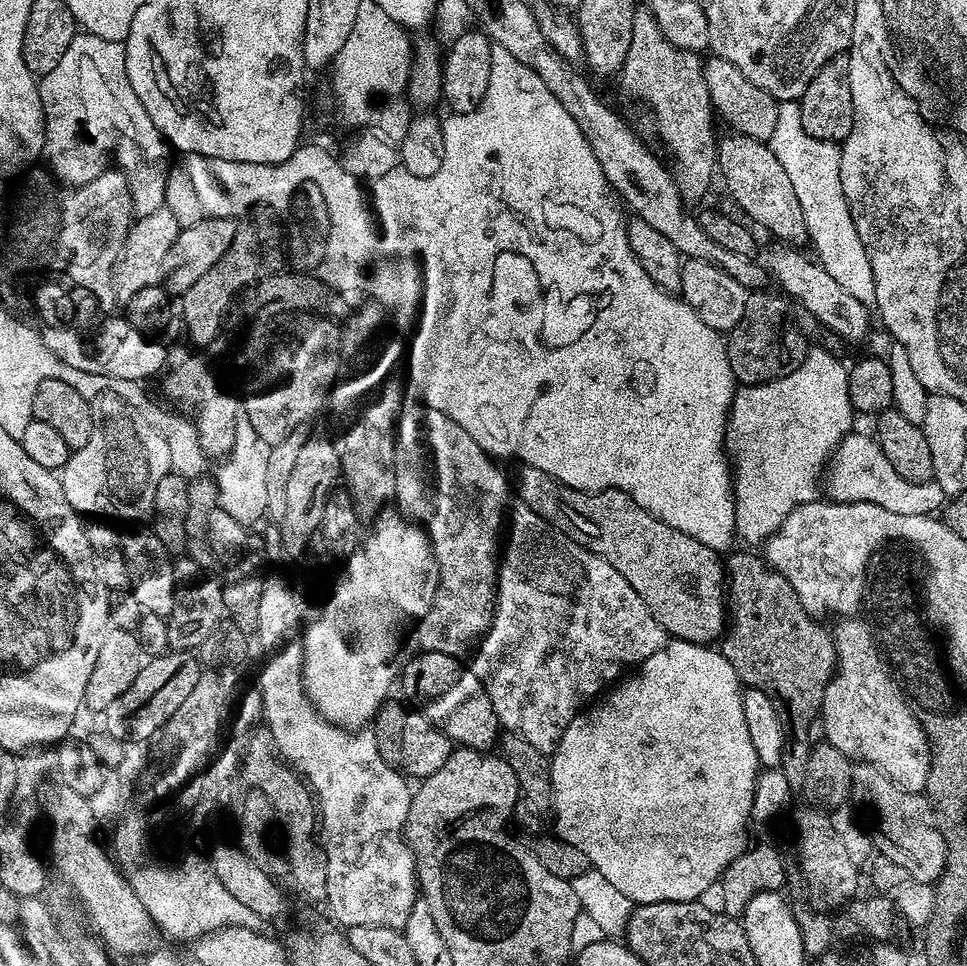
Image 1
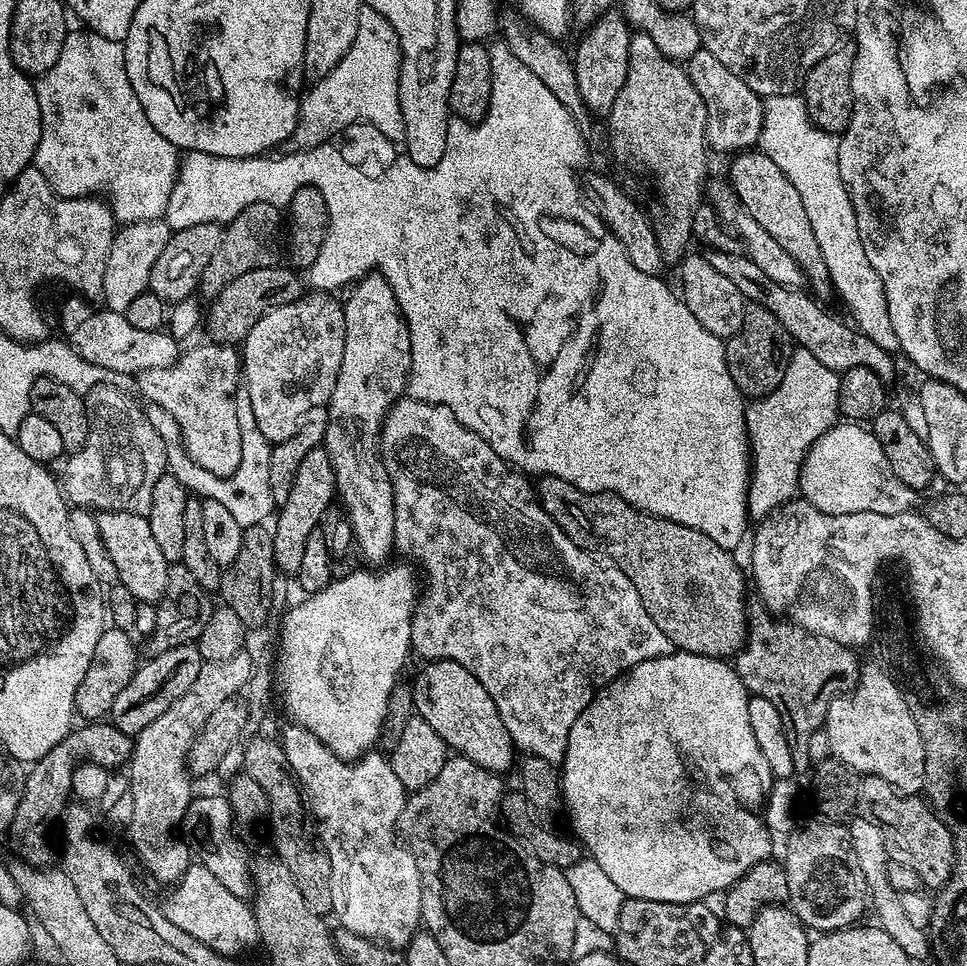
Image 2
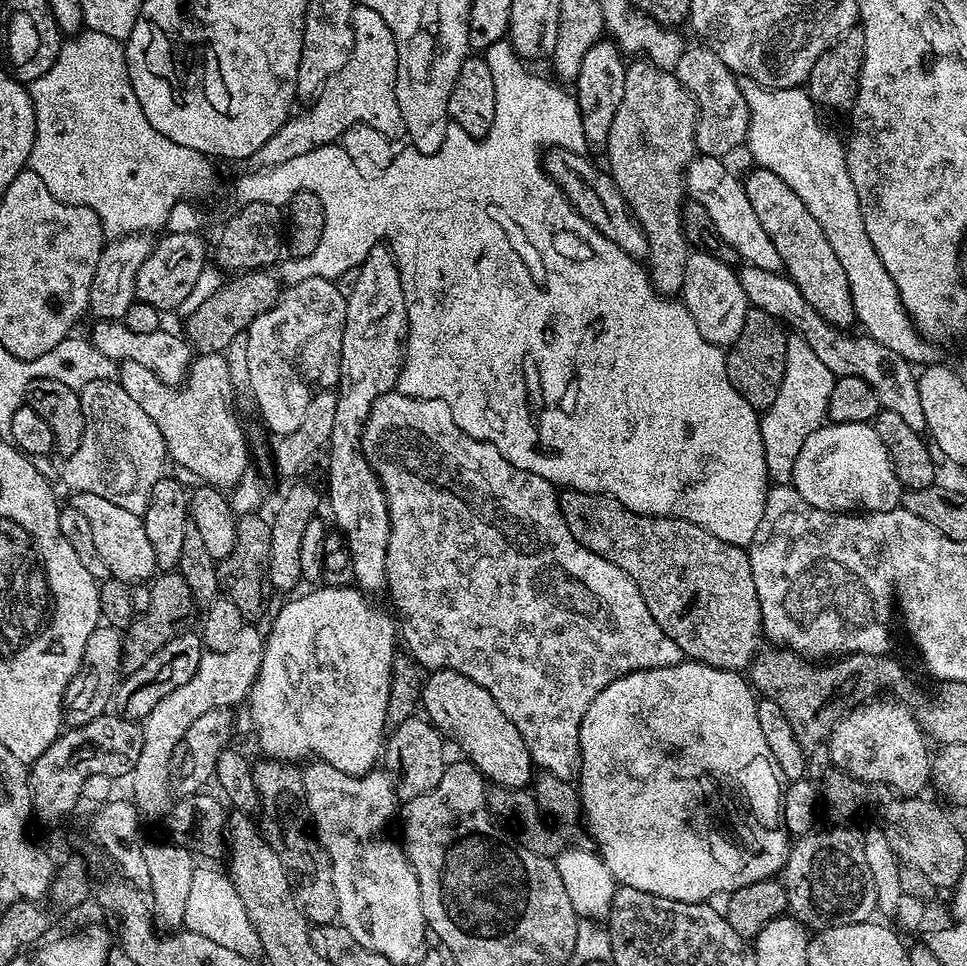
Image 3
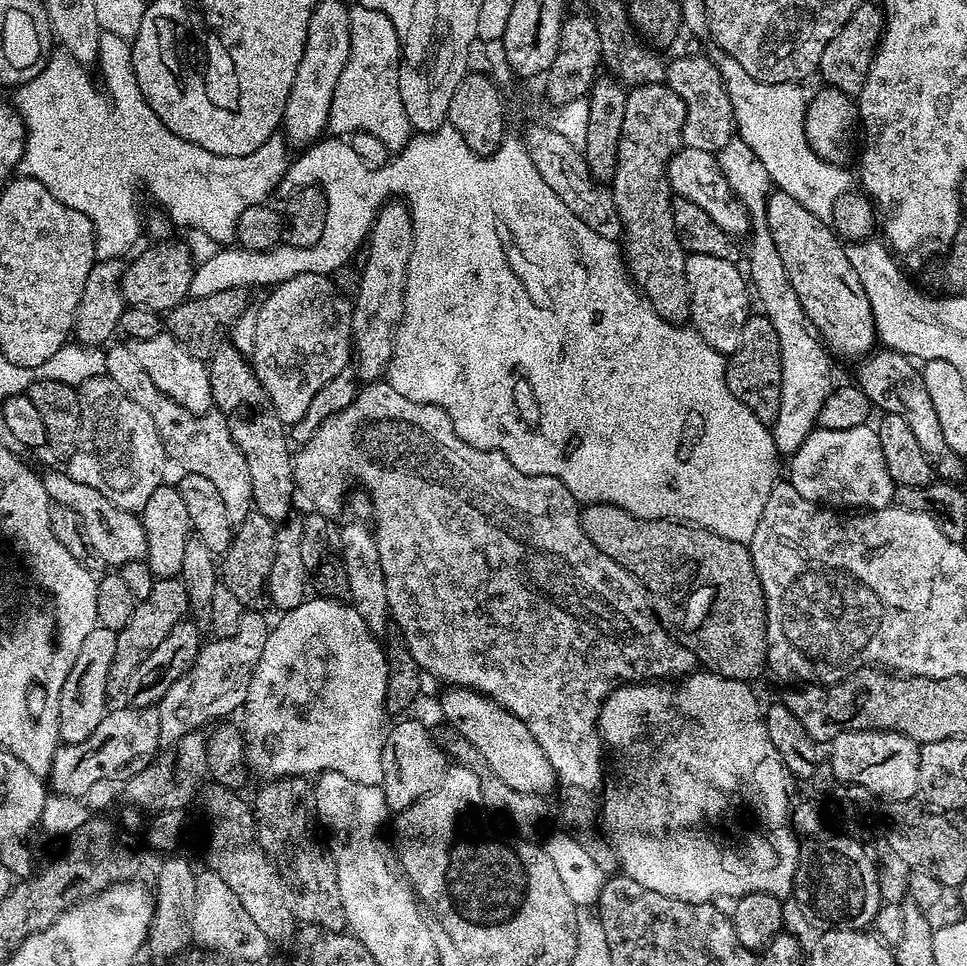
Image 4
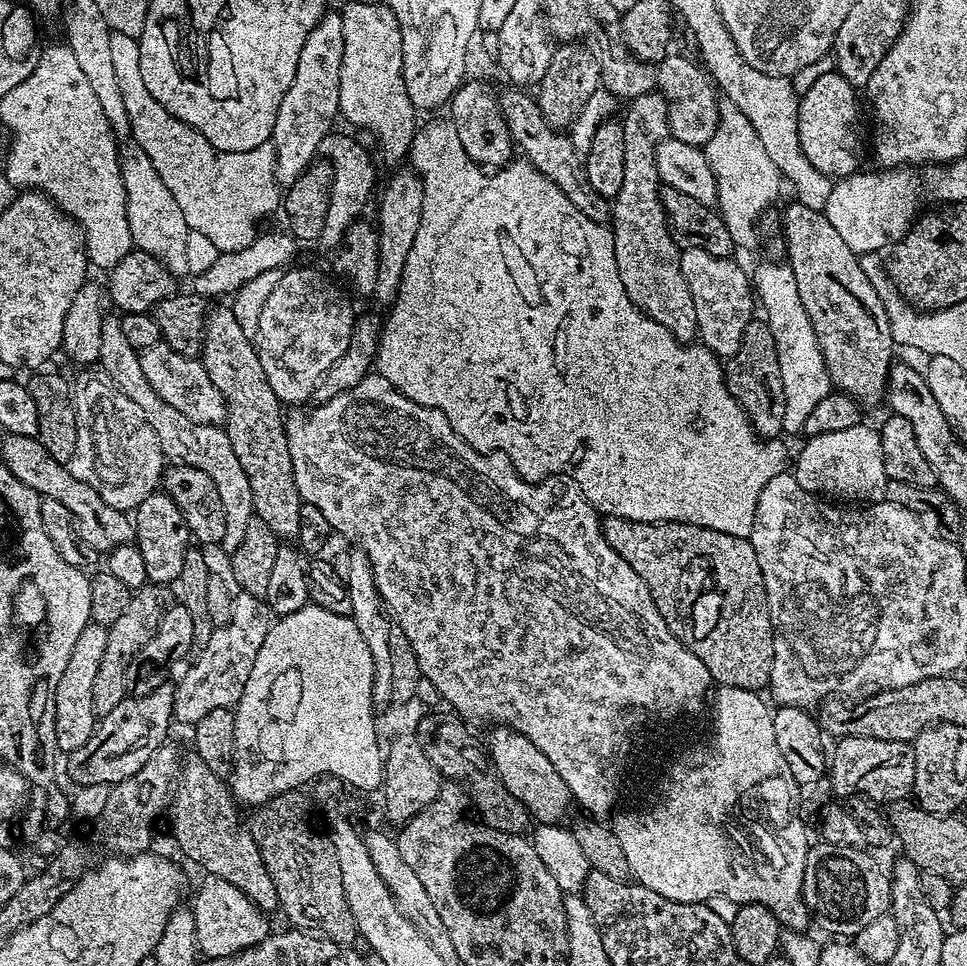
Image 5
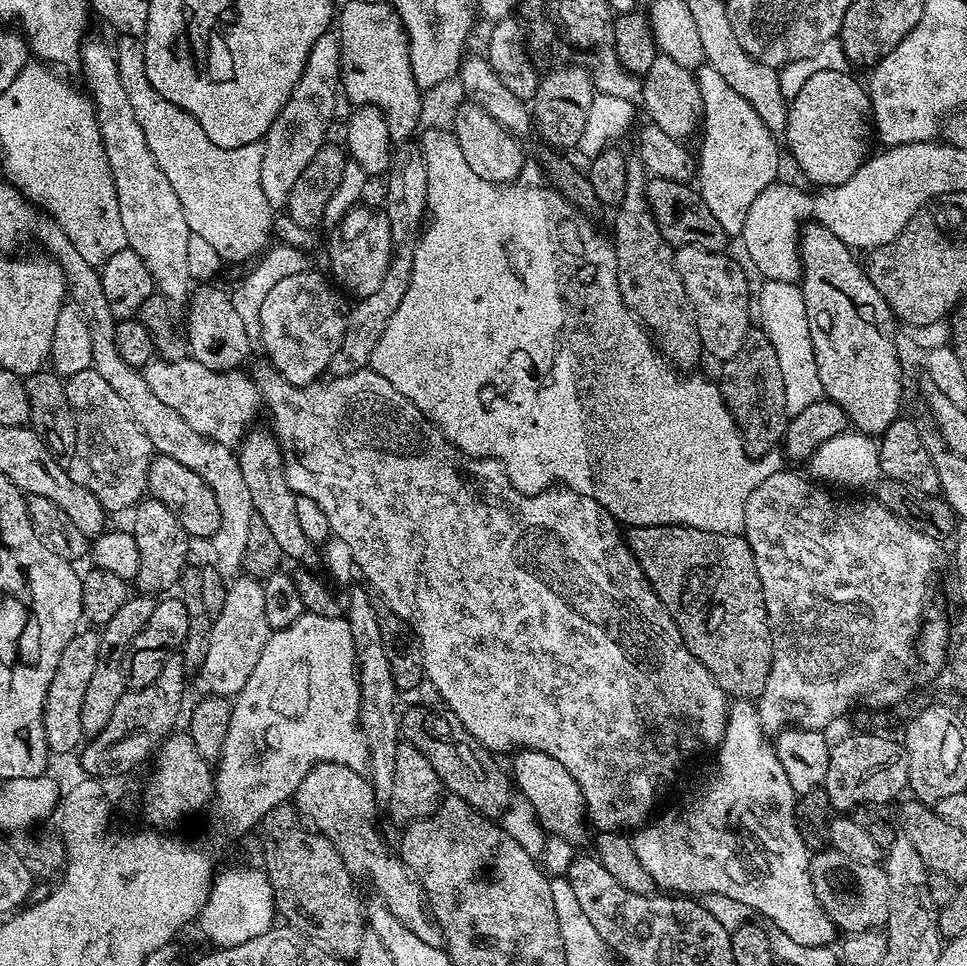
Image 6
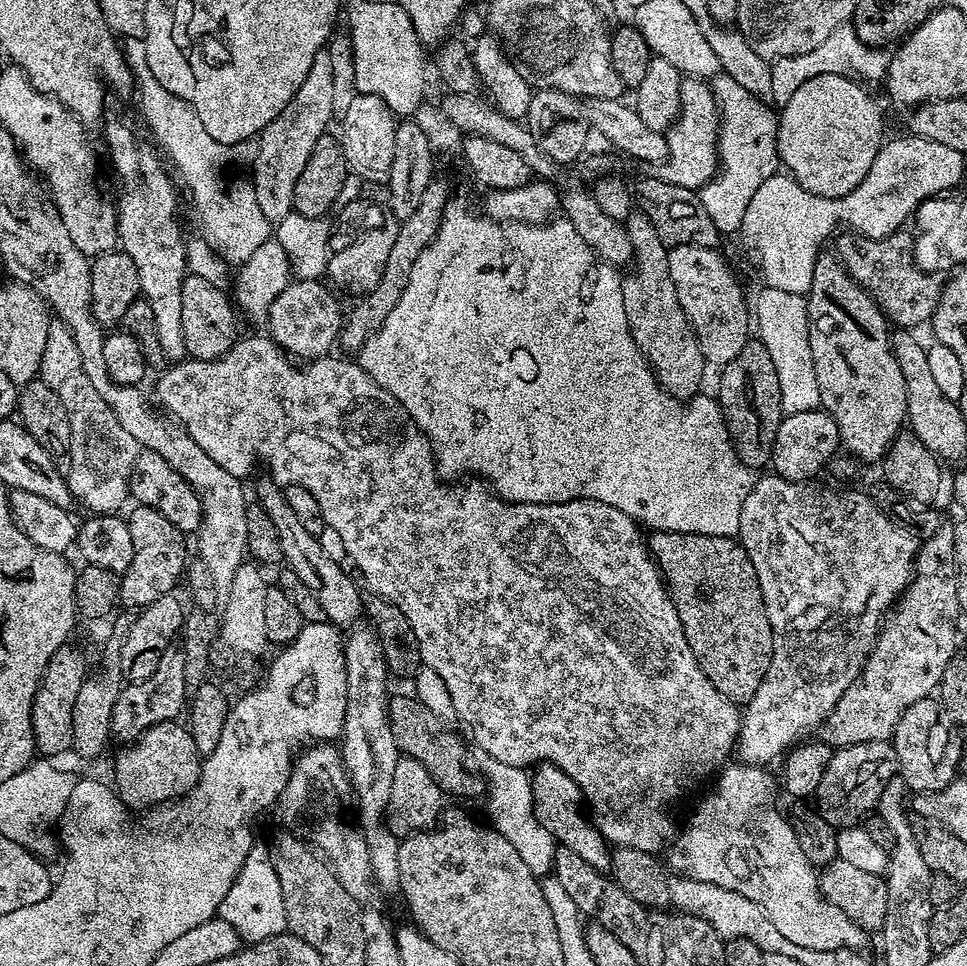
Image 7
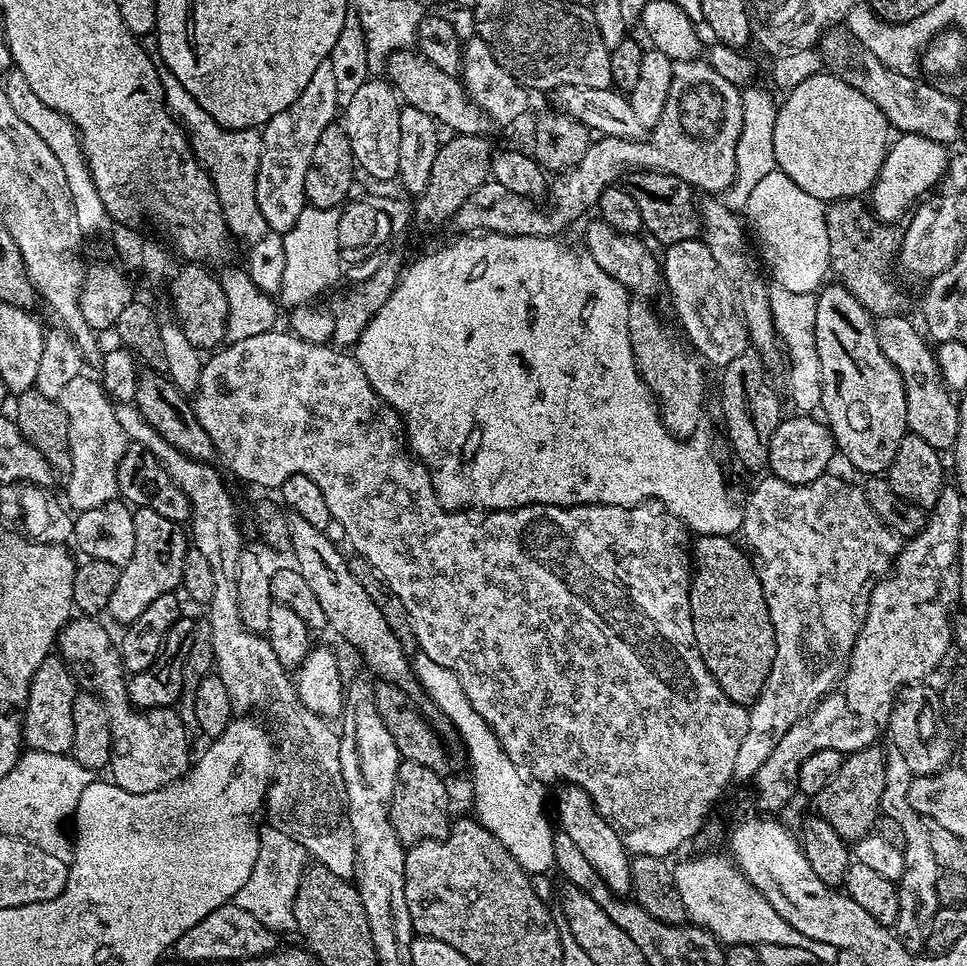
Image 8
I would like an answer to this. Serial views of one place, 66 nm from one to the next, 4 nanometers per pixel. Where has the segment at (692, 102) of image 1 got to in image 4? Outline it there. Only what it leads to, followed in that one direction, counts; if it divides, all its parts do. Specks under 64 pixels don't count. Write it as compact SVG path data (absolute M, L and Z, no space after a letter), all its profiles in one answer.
M637 84L628 92L622 114L622 134L618 138L618 166L610 182L614 206L618 206L618 218L622 222L622 255L628 266L632 283L643 292L650 306L658 310L660 317L672 323L683 323L689 317L690 290L686 282L686 253L674 230L672 202L674 193L668 184L667 168L671 159L682 147L680 131L686 118L686 106L674 90L663 84Z

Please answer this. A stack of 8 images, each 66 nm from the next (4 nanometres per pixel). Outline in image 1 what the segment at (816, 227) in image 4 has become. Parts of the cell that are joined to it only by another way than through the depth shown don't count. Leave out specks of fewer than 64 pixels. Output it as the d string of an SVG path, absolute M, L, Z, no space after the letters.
M740 132L727 135L719 137L716 163L719 179L724 179L733 202L745 212L743 215L753 225L761 224L770 235L777 236L785 245L800 246L800 243L805 243L808 240L806 218L782 162L778 162L778 158L763 140L743 136Z

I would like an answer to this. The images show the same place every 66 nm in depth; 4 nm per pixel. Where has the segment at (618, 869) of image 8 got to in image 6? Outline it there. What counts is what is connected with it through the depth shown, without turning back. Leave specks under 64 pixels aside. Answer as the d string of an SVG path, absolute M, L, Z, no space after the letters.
M520 750L512 758L510 772L514 777L515 787L519 795L521 792L525 796L523 799L533 808L537 823L548 836L558 836L574 846L580 846L587 838L589 829L586 827L584 795L578 782L574 782L570 770L566 770L566 766L558 762L558 758L550 758L550 754L542 754L538 750Z

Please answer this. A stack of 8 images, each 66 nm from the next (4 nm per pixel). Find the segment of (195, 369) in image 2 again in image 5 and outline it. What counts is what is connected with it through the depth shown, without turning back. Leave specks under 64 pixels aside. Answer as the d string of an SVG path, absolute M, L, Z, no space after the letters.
M116 314L105 315L102 322L102 350L100 351L99 367L104 367L103 375L114 385L154 426L154 434L158 434L158 442L162 446L165 457L169 461L194 466L198 470L210 474L214 478L214 486L218 486L218 495L222 498L222 506L226 506L226 534L222 545L223 551L232 554L246 535L246 526L252 516L252 495L250 482L246 479L246 470L238 466L238 458L234 454L234 446L230 446L230 438L223 427L214 424L195 424L182 410L174 410L170 402L162 402L158 394L146 382L146 374L142 374L140 365L140 352L126 342L122 334L120 316Z

